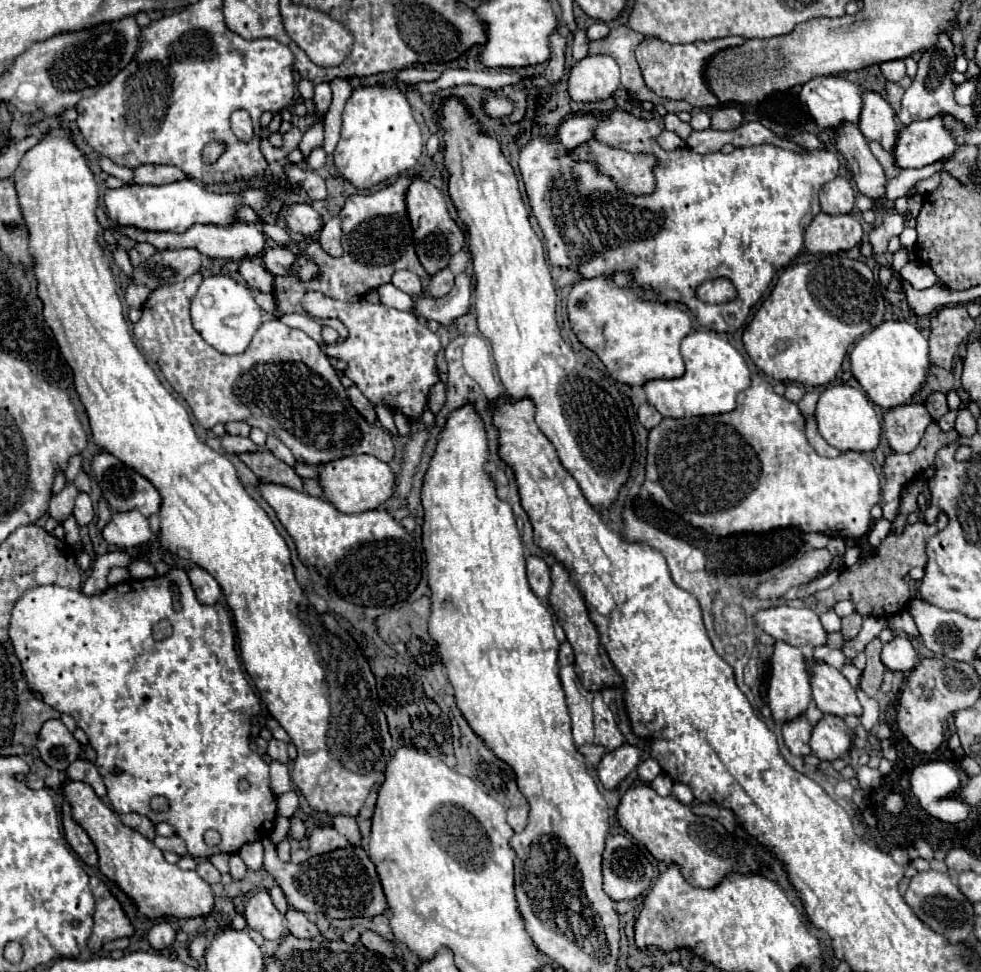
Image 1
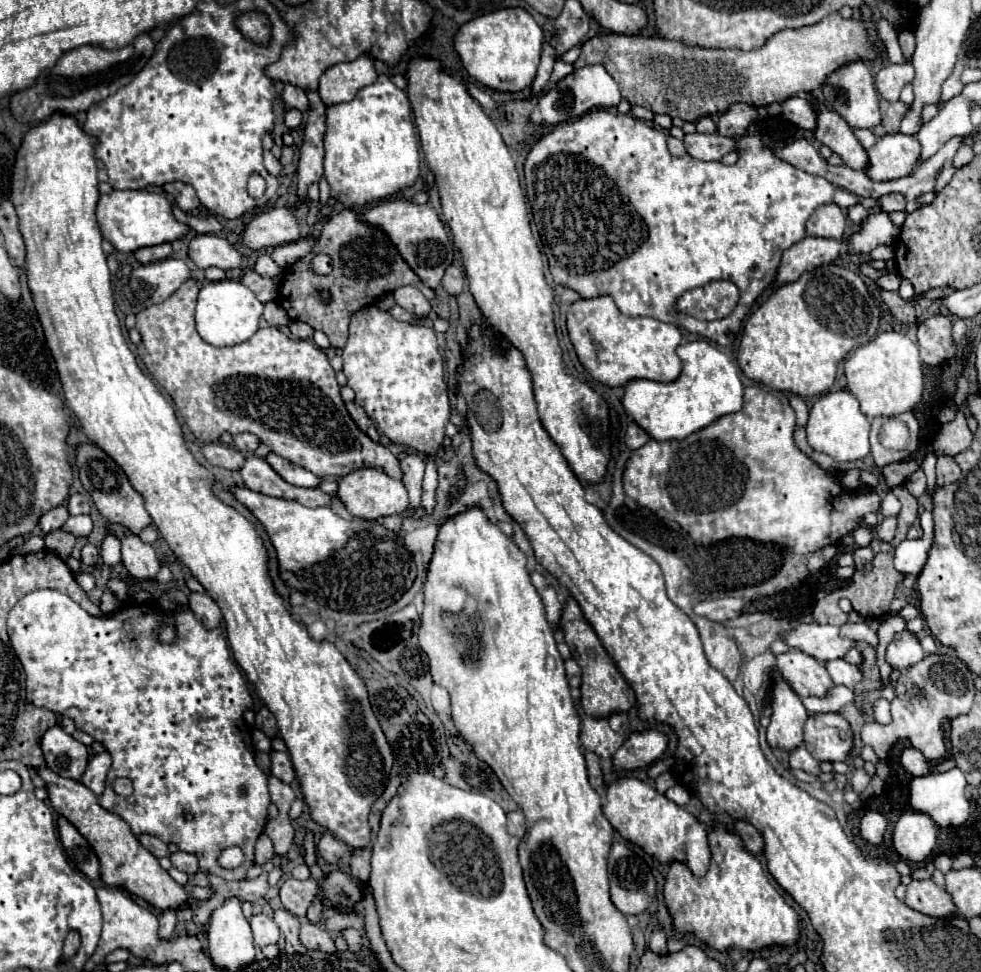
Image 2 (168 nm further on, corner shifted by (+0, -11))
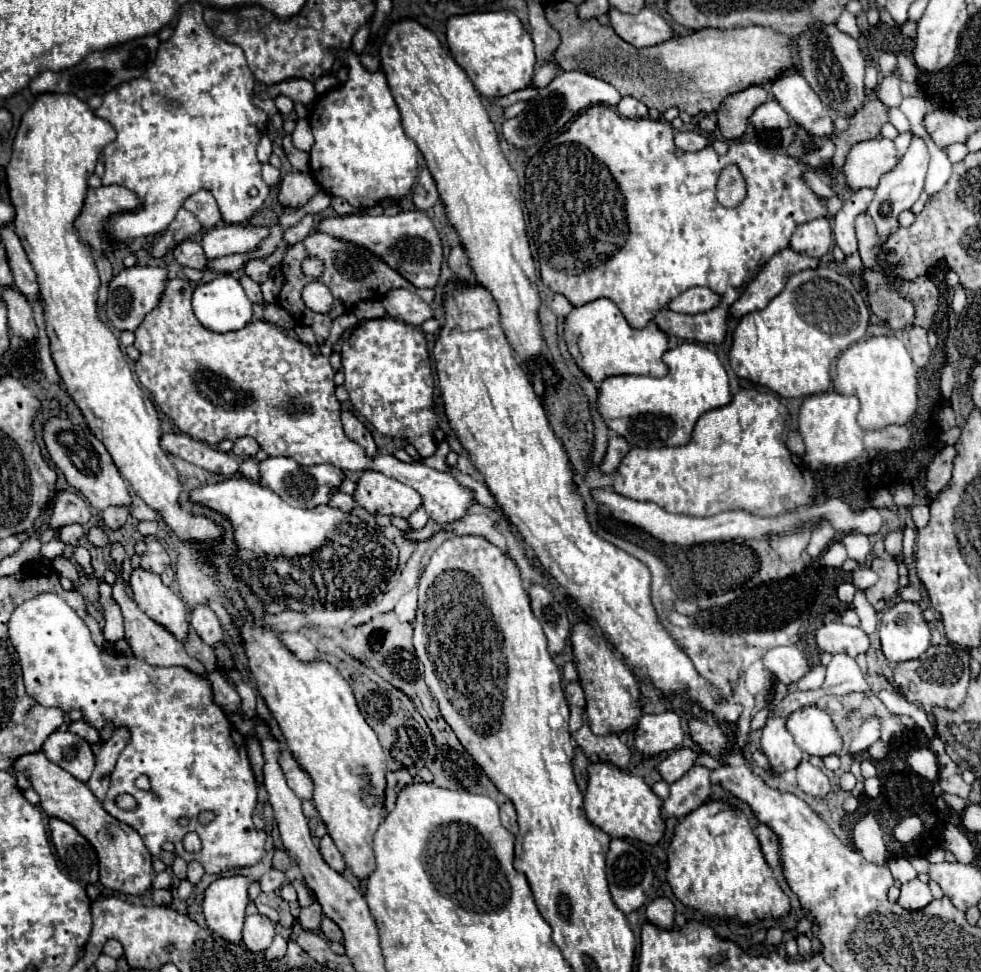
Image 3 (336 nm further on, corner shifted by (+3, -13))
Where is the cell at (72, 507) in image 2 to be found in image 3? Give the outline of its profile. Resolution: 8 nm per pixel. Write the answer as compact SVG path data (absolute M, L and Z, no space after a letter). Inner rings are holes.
M60 492L56 496L54 512L50 518L50 526L62 526L62 524L86 524L90 520L90 506L84 498L80 498L74 492Z

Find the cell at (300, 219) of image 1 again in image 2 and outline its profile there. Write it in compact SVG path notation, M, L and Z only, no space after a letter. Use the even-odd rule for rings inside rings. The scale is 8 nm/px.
M287 208L257 214L241 234L241 242L251 250L267 250L295 240L299 240L299 222Z

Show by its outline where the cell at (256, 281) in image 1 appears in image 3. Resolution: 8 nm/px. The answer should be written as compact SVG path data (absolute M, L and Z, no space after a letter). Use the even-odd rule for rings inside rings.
M242 276L242 278L240 278L240 284L244 286L246 296L248 296L254 304L262 304L262 292L260 292L260 286L258 286L250 276Z

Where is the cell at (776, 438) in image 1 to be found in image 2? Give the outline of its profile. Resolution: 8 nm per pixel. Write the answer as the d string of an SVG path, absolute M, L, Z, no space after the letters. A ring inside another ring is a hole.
M759 384L747 386L739 412L725 414L683 440L649 440L645 446L633 450L623 470L623 490L639 506L649 508L659 518L677 522L695 544L711 544L741 536L787 546L799 556L813 554L823 546L839 544L845 534L851 534L853 528L859 526L865 514L879 512L881 500L875 492L853 494L845 490L795 446L793 432L793 408L783 406L775 394L761 390Z

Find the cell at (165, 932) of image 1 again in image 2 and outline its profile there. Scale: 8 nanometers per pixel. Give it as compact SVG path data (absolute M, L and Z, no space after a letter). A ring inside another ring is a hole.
M163 910L159 914L159 934L163 938L171 938L173 930L175 930L175 924L177 924L177 910Z

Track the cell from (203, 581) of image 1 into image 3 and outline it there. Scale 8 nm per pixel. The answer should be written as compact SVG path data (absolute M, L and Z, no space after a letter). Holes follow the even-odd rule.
M200 604L190 612L190 626L200 634L200 638L208 646L212 646L212 644L216 644L218 640L224 638L222 624L220 624L218 616L208 606Z

